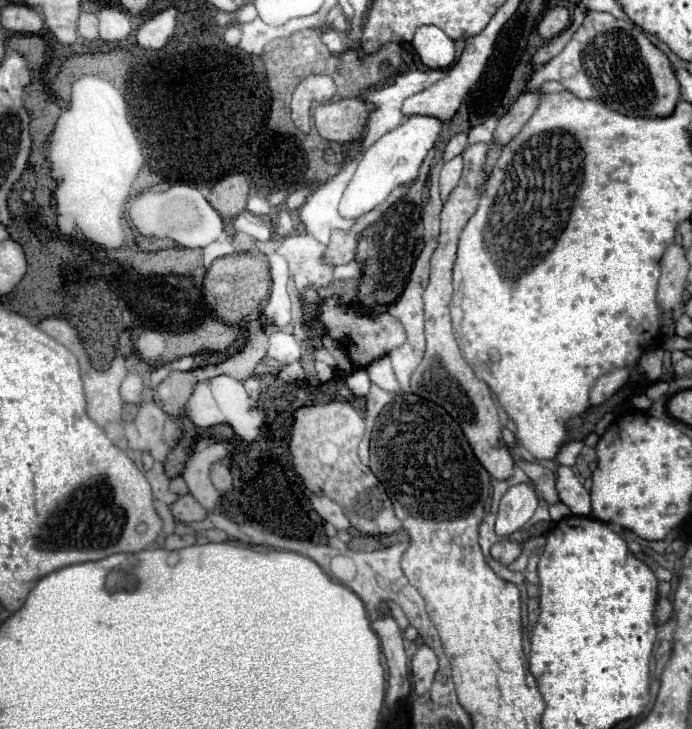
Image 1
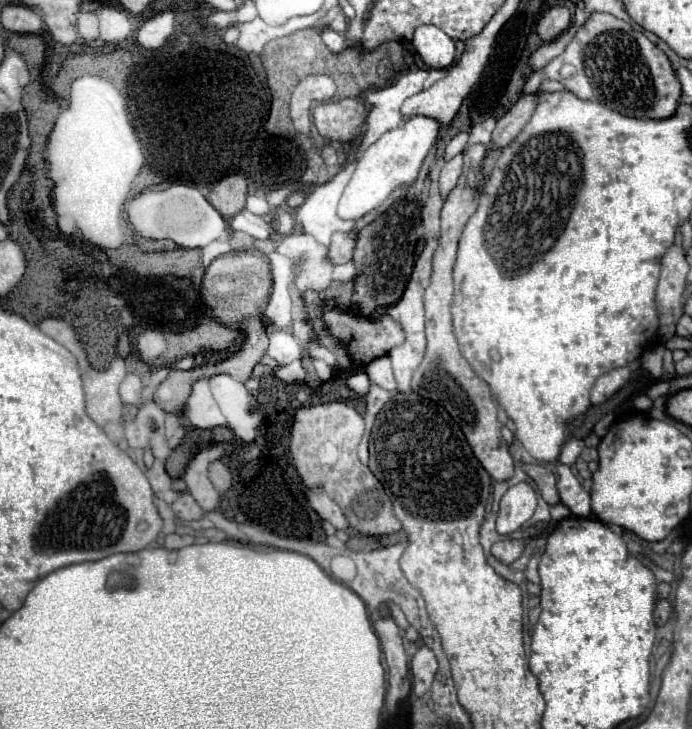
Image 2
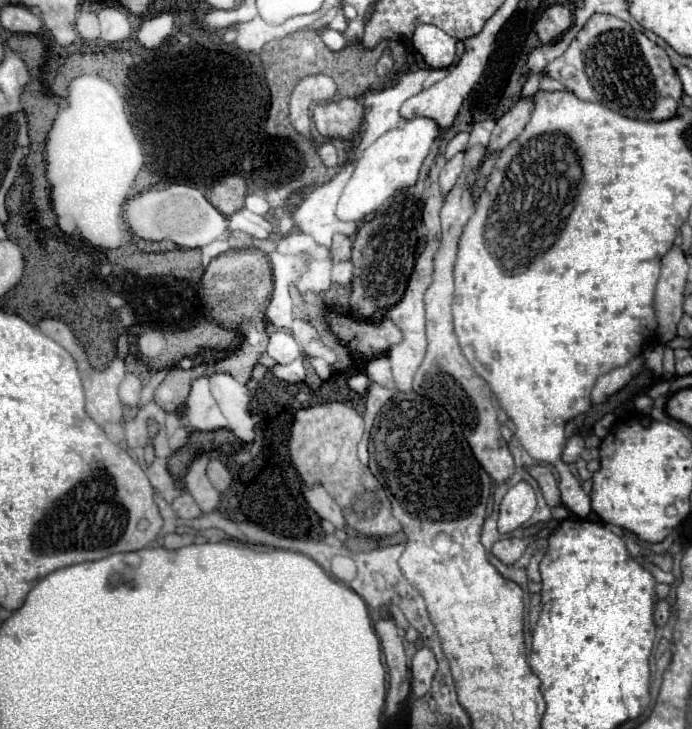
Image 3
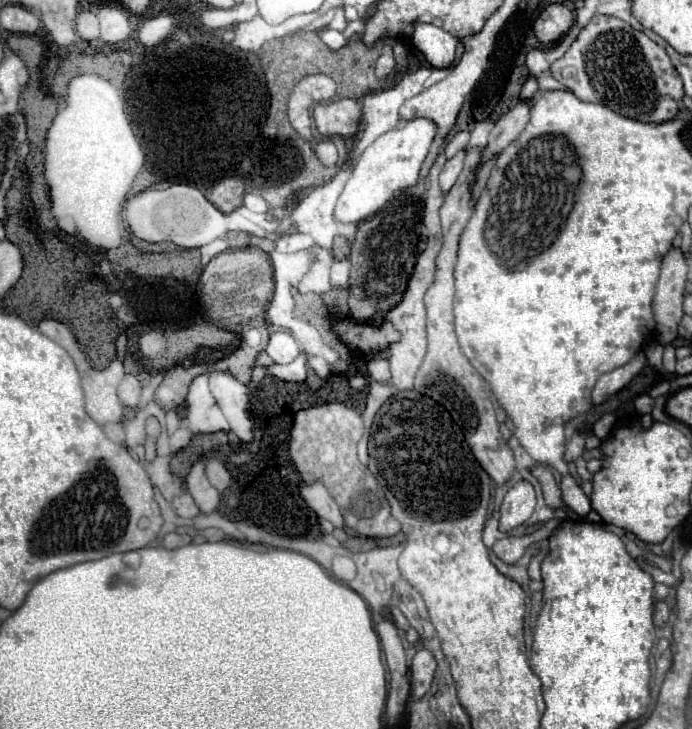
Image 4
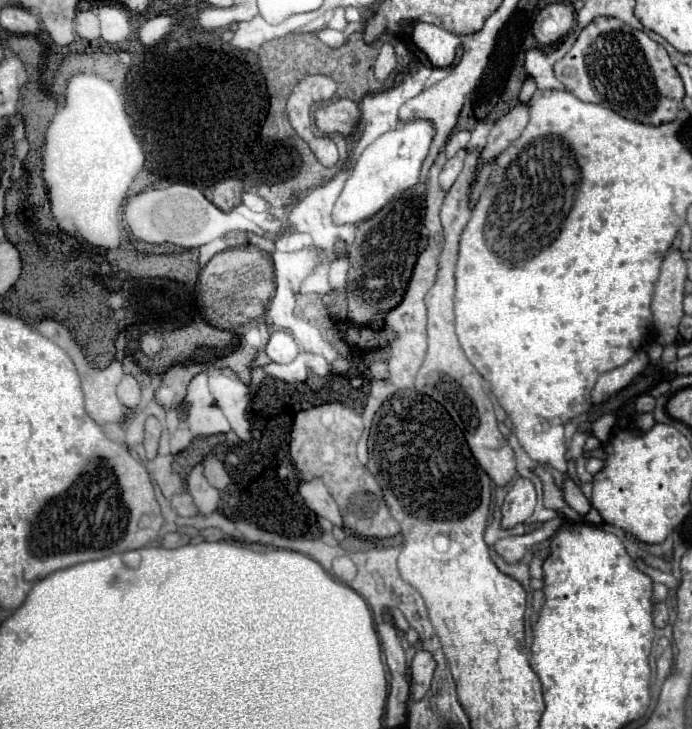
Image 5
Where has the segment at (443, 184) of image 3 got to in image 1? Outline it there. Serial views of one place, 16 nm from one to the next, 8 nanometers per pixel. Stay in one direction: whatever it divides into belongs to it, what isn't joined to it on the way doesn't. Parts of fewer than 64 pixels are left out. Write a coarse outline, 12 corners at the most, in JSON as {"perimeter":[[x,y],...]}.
{"perimeter":[[462,156],[444,164],[440,172],[440,196],[458,184],[462,174]]}

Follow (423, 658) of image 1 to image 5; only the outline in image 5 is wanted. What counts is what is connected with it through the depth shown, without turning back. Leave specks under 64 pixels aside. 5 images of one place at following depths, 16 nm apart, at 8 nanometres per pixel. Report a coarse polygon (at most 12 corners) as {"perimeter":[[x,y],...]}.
{"perimeter":[[416,652],[412,666],[412,698],[430,690],[436,662],[430,652]]}

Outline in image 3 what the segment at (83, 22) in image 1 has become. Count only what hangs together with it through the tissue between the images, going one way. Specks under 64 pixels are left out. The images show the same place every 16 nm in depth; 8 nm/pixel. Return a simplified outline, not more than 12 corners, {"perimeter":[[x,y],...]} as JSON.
{"perimeter":[[80,12],[78,32],[84,40],[98,38],[98,24],[92,12]]}

